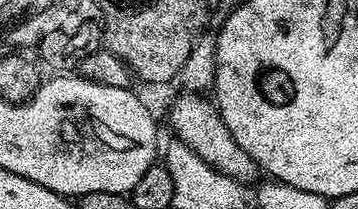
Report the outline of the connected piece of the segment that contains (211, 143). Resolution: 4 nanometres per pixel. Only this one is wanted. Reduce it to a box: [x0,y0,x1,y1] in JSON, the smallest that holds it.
[169,90,259,186]

